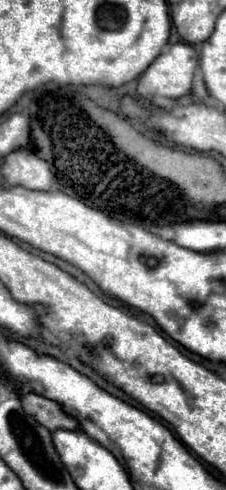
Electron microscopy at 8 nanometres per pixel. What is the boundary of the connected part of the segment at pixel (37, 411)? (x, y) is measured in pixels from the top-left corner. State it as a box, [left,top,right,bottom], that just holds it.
[21,394,79,432]

